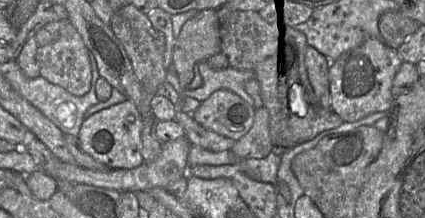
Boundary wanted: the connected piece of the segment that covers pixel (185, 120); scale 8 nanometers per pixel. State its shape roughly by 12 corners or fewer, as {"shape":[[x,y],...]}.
{"shape":[[176,109],[175,120],[193,146],[213,152],[231,150],[234,140],[197,123]]}

